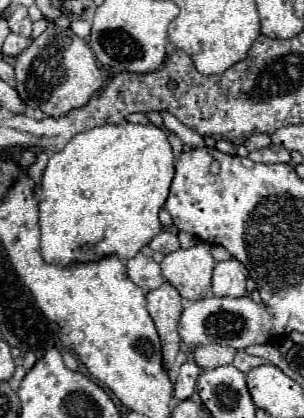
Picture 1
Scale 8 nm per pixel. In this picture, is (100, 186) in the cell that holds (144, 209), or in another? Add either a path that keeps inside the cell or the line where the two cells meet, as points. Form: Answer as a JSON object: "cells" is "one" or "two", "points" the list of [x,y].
{"cells":"one","points":[[145,218],[100,205]]}

